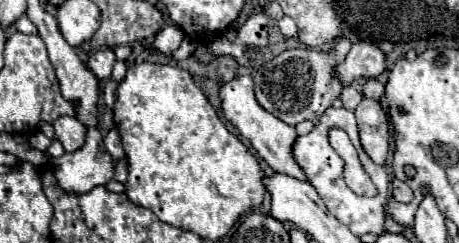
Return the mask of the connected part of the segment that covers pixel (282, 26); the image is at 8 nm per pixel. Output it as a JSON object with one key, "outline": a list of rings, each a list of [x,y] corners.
{"outline":[[[283,16],[283,18],[277,22],[277,26],[279,26],[279,30],[281,30],[281,34],[283,34],[285,38],[293,38],[293,36],[297,34],[297,26],[295,26],[295,22],[293,22],[289,16]]]}

